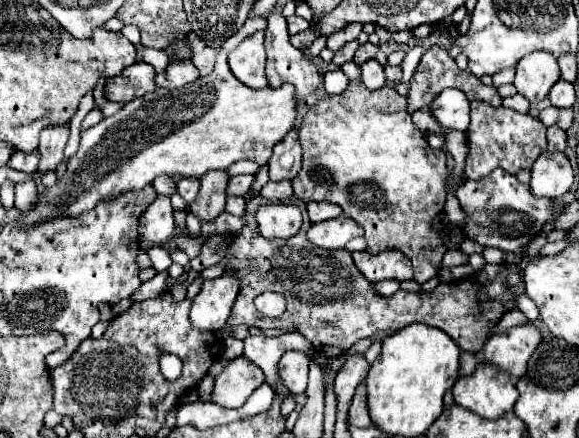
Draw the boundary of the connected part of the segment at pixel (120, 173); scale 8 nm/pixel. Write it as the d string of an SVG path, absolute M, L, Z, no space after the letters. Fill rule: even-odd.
M249 17L238 32L223 43L212 74L178 90L156 88L154 92L124 104L120 112L104 118L96 126L82 130L80 148L66 162L64 176L52 188L38 192L36 206L28 216L20 216L16 222L28 228L64 214L76 218L82 212L96 208L100 200L114 200L124 192L142 190L160 174L198 178L204 170L214 170L214 154L222 154L222 138L228 152L228 166L238 160L252 160L260 166L266 164L274 144L278 144L294 126L296 102L292 102L292 88L246 88L242 82L236 82L236 76L228 70L227 61L228 54L246 37L264 31L266 26L263 17ZM194 126L198 128L198 146Z

